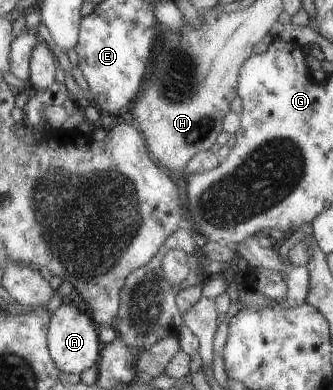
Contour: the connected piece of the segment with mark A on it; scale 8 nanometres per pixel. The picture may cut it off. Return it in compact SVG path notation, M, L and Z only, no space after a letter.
M64 301L62 307L51 318L49 329L49 349L61 371L66 373L84 373L100 362L100 335L96 323L84 315L84 312Z

